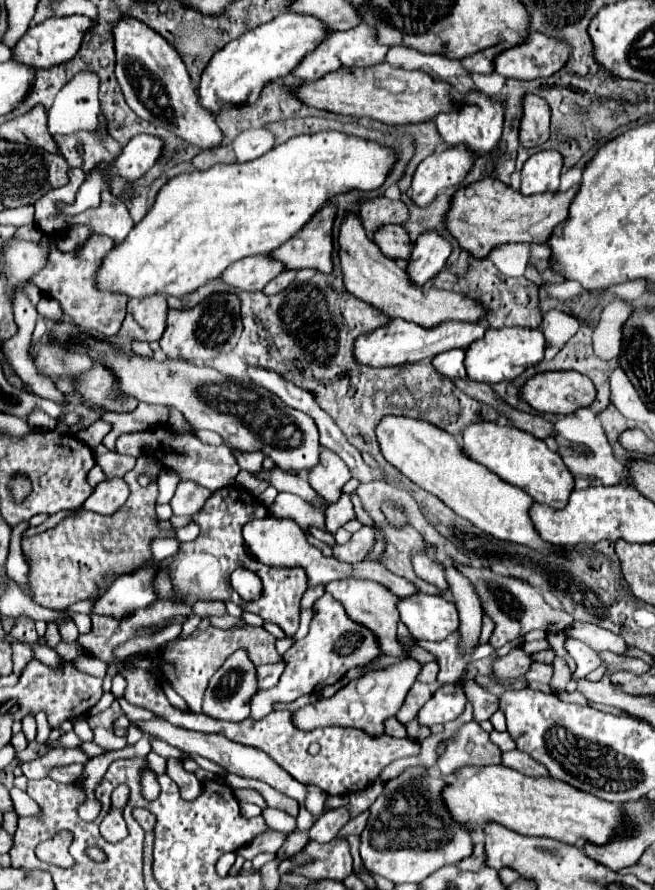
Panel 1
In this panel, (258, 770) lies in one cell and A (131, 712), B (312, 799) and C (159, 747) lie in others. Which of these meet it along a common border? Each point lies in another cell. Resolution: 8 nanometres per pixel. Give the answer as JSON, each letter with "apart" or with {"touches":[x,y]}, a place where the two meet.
{"A":{"touches":[145,720]},"B":{"touches":[306,793]},"C":{"touches":[167,743]}}

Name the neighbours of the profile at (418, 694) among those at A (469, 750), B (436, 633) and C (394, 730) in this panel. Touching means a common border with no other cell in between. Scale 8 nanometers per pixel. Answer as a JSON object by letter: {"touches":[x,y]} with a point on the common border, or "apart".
{"A":"apart","B":"apart","C":{"touches":[399,721]}}

